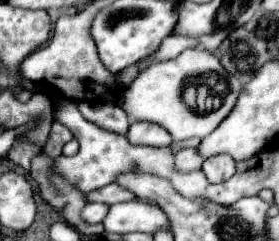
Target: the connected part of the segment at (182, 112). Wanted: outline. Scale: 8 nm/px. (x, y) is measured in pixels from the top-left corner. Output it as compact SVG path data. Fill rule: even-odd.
M185 49L175 59L159 61L159 63L151 65L149 69L145 69L143 73L139 73L139 77L125 91L123 109L131 121L155 121L155 123L163 125L165 129L169 129L173 141L183 141L189 137L203 139L211 131L215 131L215 127L219 127L219 123L231 113L241 89L243 89L243 83L235 75L225 71L225 67L219 63L219 57L215 53L205 51L205 49ZM205 73L217 73L219 77L223 77L223 81L227 83L227 89L225 89L223 103L219 109L215 109L211 113L197 113L185 105L183 87L189 77L199 77Z

